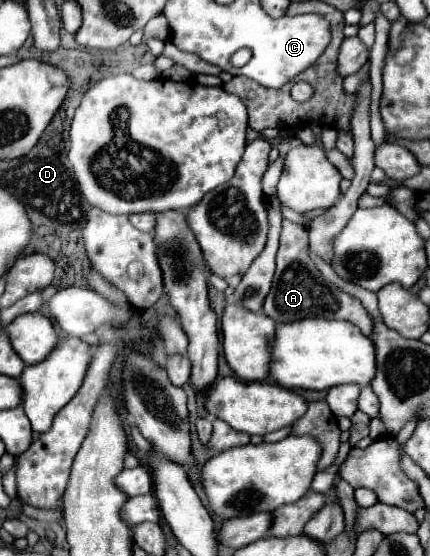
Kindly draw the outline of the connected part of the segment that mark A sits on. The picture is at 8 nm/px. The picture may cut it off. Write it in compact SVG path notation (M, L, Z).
M284 220L282 234L280 234L280 248L276 254L276 274L274 274L272 290L266 296L262 312L276 322L294 322L294 320L304 320L304 318L348 320L356 324L366 336L370 336L372 318L362 306L362 302L342 292L340 288L336 288L332 282L324 280L322 274L316 270L314 262L308 258L306 246L308 246L308 230L300 224Z

